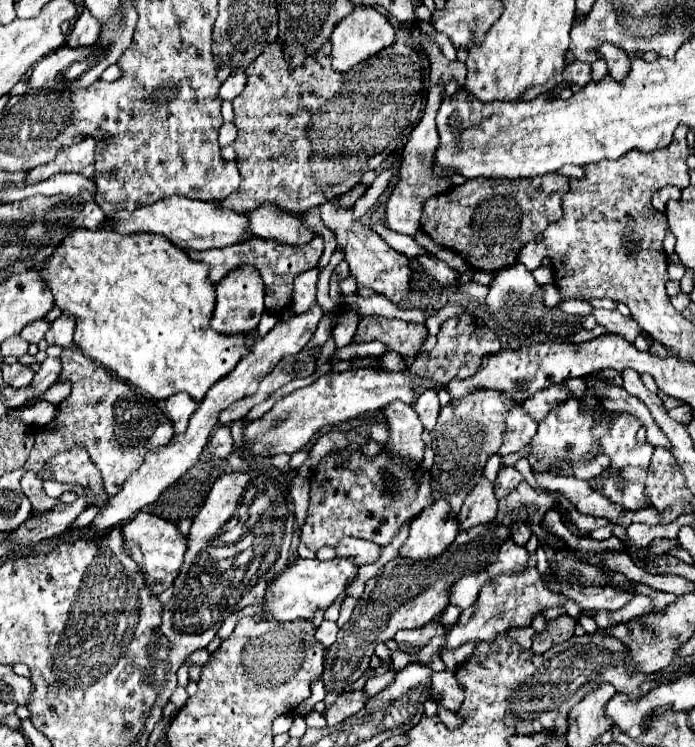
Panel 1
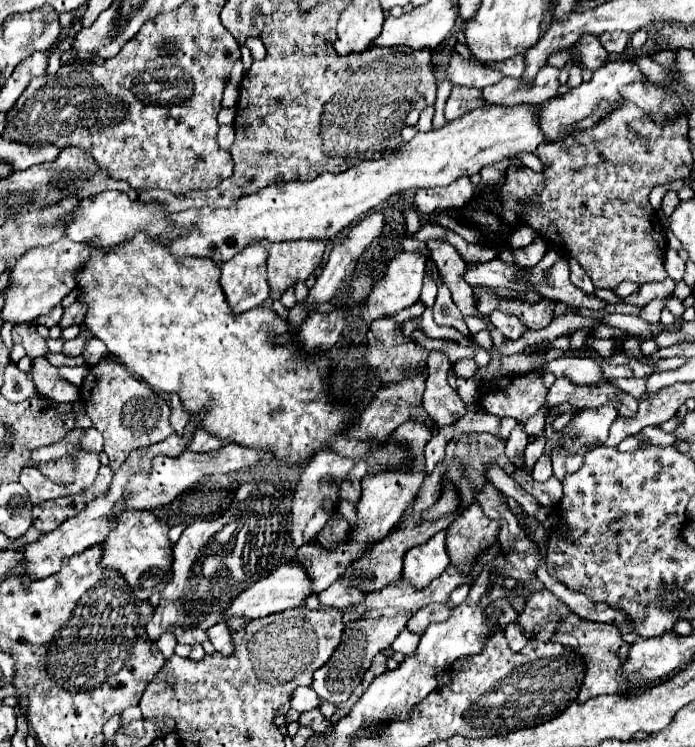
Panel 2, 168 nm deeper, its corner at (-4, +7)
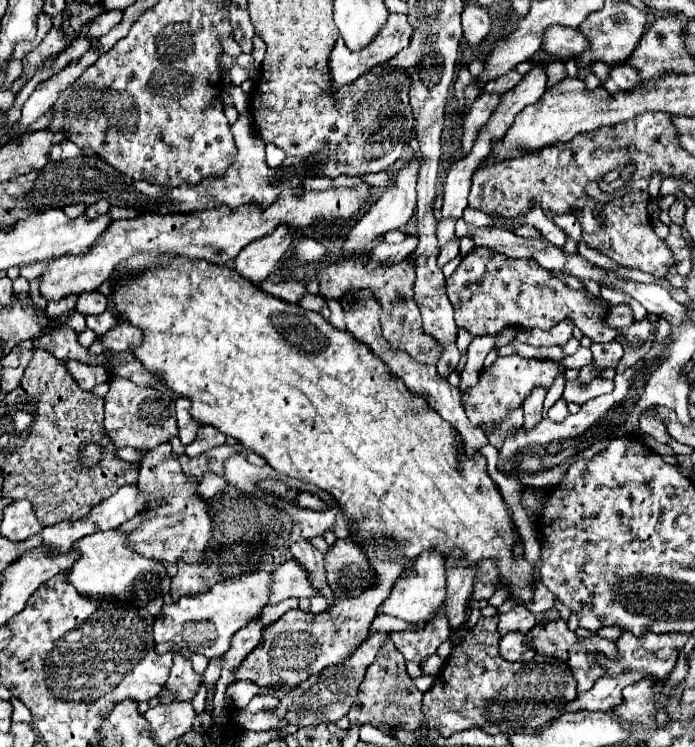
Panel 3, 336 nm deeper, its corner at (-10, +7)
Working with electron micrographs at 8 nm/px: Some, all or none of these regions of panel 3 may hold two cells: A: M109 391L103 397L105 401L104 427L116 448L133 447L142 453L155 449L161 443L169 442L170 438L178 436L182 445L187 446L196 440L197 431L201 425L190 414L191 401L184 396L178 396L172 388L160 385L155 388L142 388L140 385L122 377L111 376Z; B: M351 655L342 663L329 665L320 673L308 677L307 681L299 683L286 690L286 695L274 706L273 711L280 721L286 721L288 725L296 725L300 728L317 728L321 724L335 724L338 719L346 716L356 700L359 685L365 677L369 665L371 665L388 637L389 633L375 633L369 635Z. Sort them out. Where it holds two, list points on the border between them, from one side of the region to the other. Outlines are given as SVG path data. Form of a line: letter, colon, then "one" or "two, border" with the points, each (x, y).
A: two, border (179, 396), (174, 401), (178, 435)
B: one

